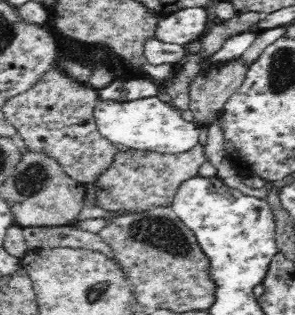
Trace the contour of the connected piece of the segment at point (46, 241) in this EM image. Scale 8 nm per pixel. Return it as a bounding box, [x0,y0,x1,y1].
[22,224,118,264]

